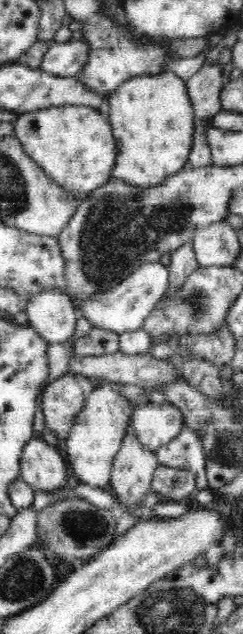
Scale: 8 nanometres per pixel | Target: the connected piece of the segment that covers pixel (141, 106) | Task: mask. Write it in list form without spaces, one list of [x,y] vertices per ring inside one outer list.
[[[173,70],[167,71],[167,75],[140,75],[139,79],[126,80],[127,83],[123,83],[123,87],[119,87],[115,95],[111,95],[105,109],[118,146],[118,158],[112,178],[136,187],[136,190],[145,191],[161,186],[171,175],[181,173],[188,166],[197,118],[193,113],[193,104],[187,96],[185,81],[175,75]]]

